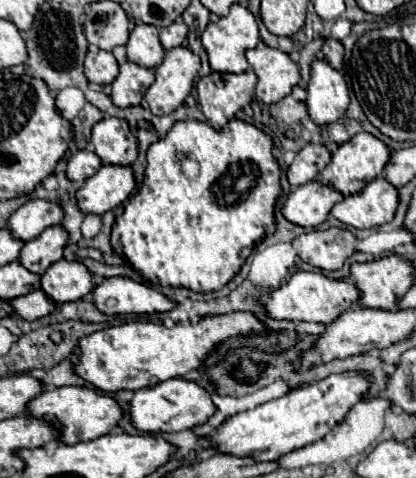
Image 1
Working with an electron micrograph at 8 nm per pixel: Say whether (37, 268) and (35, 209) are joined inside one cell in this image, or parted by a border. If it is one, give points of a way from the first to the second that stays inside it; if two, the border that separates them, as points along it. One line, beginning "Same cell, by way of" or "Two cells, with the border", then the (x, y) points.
Two cells, with the border (24, 242), (34, 240), (34, 238), (40, 236), (40, 234), (42, 234), (42, 232), (44, 232), (46, 228), (50, 228), (50, 226), (60, 225)

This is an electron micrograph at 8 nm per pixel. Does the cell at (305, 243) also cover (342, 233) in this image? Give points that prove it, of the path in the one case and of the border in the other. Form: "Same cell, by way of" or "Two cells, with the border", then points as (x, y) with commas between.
Same cell, by way of (312, 241)

